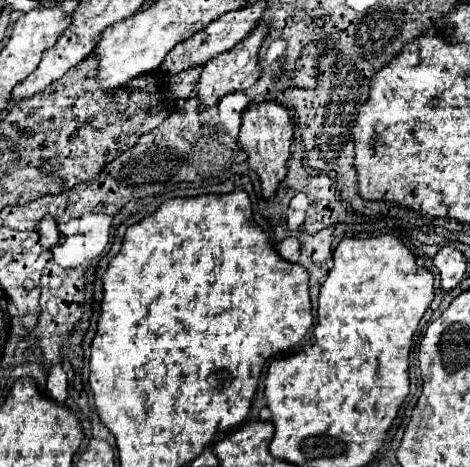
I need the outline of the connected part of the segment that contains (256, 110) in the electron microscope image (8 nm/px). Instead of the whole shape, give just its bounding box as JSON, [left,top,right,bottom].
[239,101,293,199]

